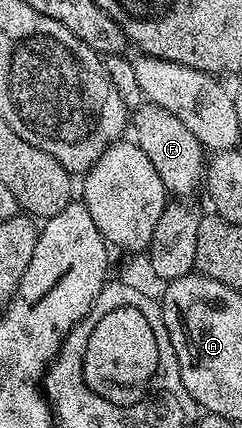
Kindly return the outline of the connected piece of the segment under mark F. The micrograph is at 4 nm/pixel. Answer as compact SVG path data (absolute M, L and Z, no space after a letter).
M147 101L141 104L137 111L135 108L131 112L130 127L133 132L136 130L135 143L142 153L146 153L146 157L150 157L154 169L158 169L158 177L162 177L165 192L172 197L188 197L184 195L194 194L199 187L201 190L206 179L206 149L198 137L194 137L194 133L190 133L190 129L186 129L186 125L182 125L174 113L162 109L162 105Z

